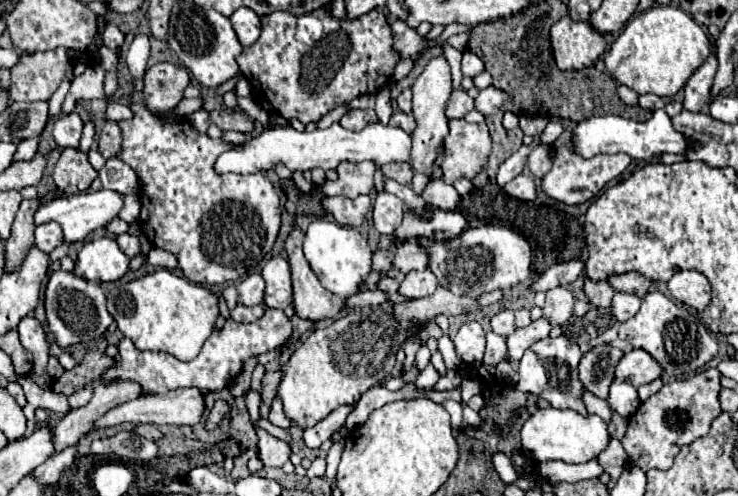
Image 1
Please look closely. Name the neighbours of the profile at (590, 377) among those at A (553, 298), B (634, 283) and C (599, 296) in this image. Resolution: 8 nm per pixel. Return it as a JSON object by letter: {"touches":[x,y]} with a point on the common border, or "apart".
{"A":"apart","B":"apart","C":"apart"}

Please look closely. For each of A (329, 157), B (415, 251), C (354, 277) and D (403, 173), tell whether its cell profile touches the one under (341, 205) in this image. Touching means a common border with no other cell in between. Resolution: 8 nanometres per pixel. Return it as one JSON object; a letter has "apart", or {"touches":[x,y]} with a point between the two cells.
{"A":"apart","B":"apart","C":{"touches":[344,225]},"D":"apart"}

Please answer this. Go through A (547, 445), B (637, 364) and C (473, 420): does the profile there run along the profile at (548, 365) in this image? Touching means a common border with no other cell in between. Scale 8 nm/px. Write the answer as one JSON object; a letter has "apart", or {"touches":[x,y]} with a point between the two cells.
{"A":{"touches":[569,408]},"B":"apart","C":"apart"}

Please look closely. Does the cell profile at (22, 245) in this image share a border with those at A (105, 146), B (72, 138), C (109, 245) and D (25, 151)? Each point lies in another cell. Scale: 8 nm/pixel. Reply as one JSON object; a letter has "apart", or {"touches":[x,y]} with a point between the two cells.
{"A":"apart","B":"apart","C":"apart","D":"apart"}

